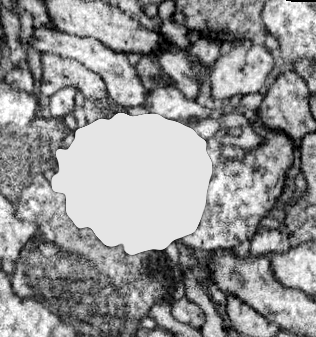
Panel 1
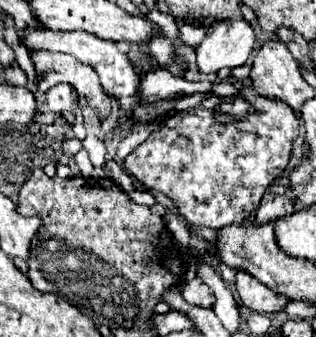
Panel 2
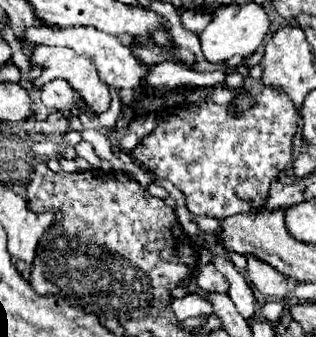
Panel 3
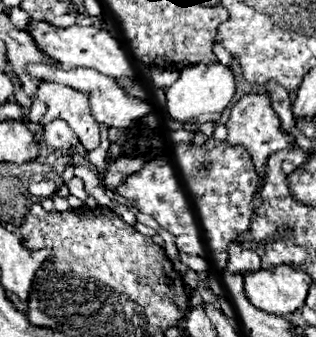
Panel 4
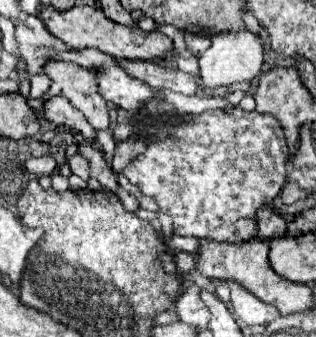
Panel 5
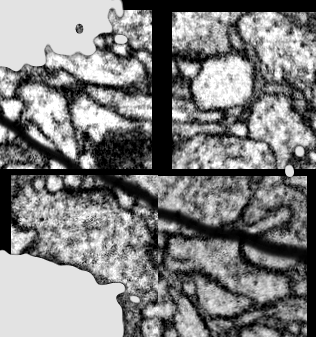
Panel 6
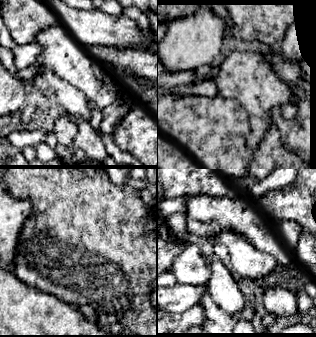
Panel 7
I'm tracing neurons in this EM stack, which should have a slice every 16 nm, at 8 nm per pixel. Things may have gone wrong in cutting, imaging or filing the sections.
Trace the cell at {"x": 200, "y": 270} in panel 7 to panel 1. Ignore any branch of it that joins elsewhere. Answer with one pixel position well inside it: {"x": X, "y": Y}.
{"x": 184, "y": 310}

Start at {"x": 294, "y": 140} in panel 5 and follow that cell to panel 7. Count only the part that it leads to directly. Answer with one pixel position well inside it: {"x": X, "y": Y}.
{"x": 243, "y": 76}

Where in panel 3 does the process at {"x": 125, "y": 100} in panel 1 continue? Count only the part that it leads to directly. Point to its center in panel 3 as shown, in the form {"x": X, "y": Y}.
{"x": 117, "y": 64}

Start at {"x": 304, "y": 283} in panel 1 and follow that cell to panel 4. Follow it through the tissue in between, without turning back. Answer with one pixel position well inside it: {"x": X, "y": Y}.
{"x": 281, "y": 291}

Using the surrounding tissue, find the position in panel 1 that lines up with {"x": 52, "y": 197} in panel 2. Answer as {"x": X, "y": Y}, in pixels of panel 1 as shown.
{"x": 54, "y": 203}

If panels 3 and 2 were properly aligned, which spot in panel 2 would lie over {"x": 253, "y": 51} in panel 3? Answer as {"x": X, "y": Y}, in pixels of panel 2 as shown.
{"x": 243, "y": 64}

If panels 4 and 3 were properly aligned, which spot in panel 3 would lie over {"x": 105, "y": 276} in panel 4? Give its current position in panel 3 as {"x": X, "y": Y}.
{"x": 112, "y": 243}

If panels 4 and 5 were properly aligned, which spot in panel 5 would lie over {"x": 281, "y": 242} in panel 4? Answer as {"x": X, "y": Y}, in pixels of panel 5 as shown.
{"x": 310, "y": 210}

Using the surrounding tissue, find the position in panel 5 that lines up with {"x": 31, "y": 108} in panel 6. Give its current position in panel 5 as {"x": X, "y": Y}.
{"x": 60, "y": 84}

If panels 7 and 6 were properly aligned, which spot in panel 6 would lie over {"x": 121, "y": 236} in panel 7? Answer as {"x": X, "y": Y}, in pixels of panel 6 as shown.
{"x": 124, "y": 260}

